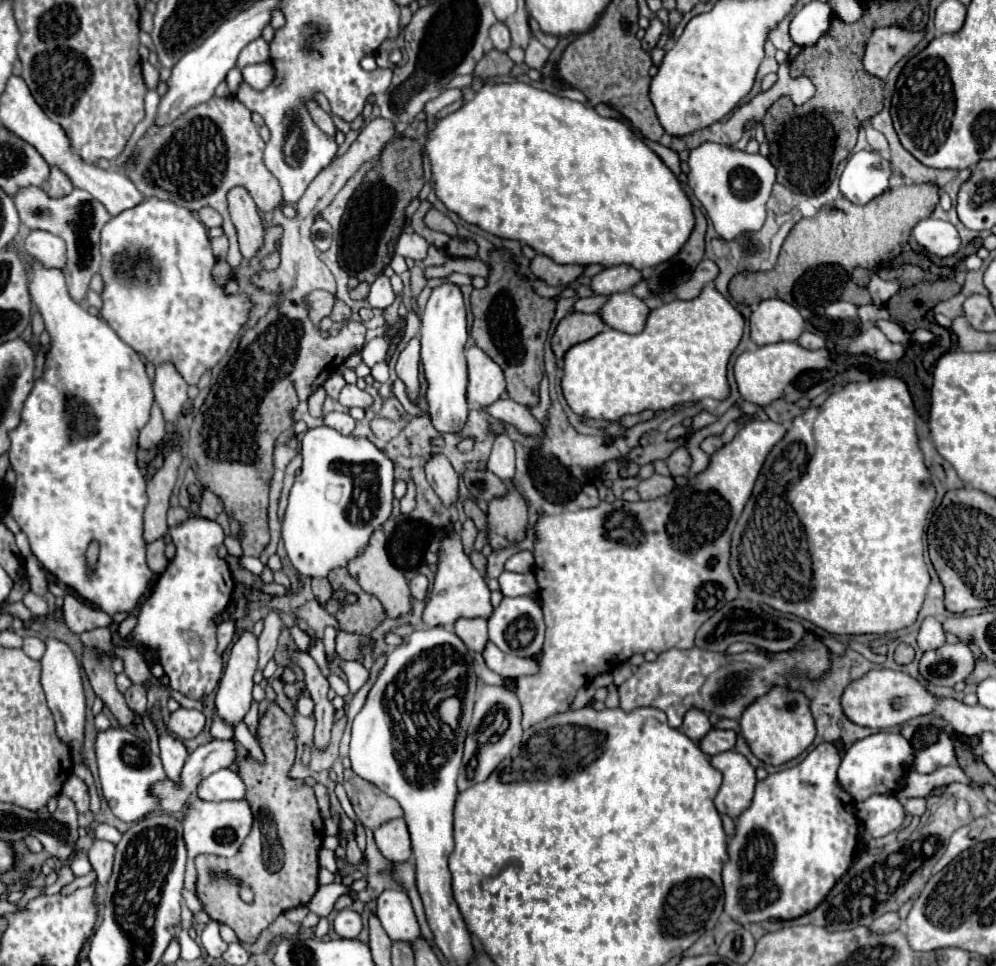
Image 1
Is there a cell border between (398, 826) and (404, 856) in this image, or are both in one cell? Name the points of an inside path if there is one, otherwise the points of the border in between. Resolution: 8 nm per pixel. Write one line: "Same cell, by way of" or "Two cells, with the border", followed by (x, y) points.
Same cell, by way of (400, 843)

